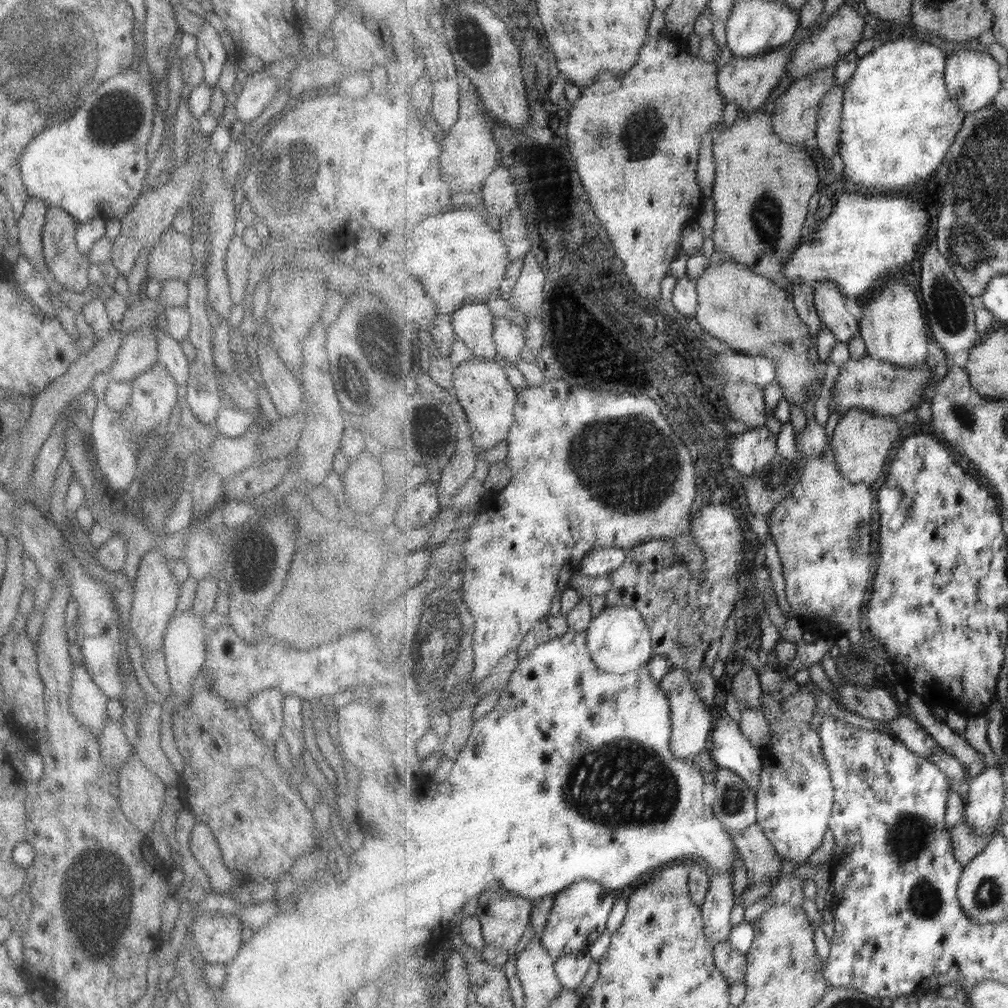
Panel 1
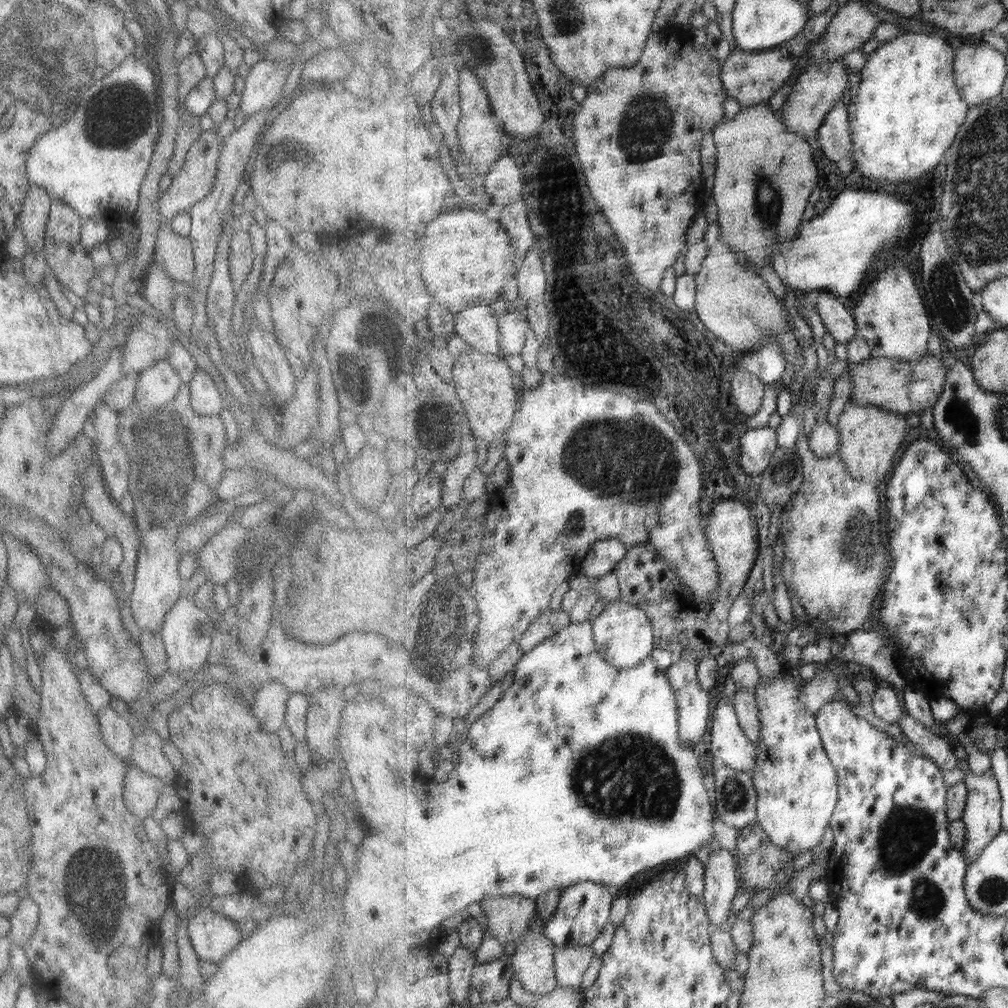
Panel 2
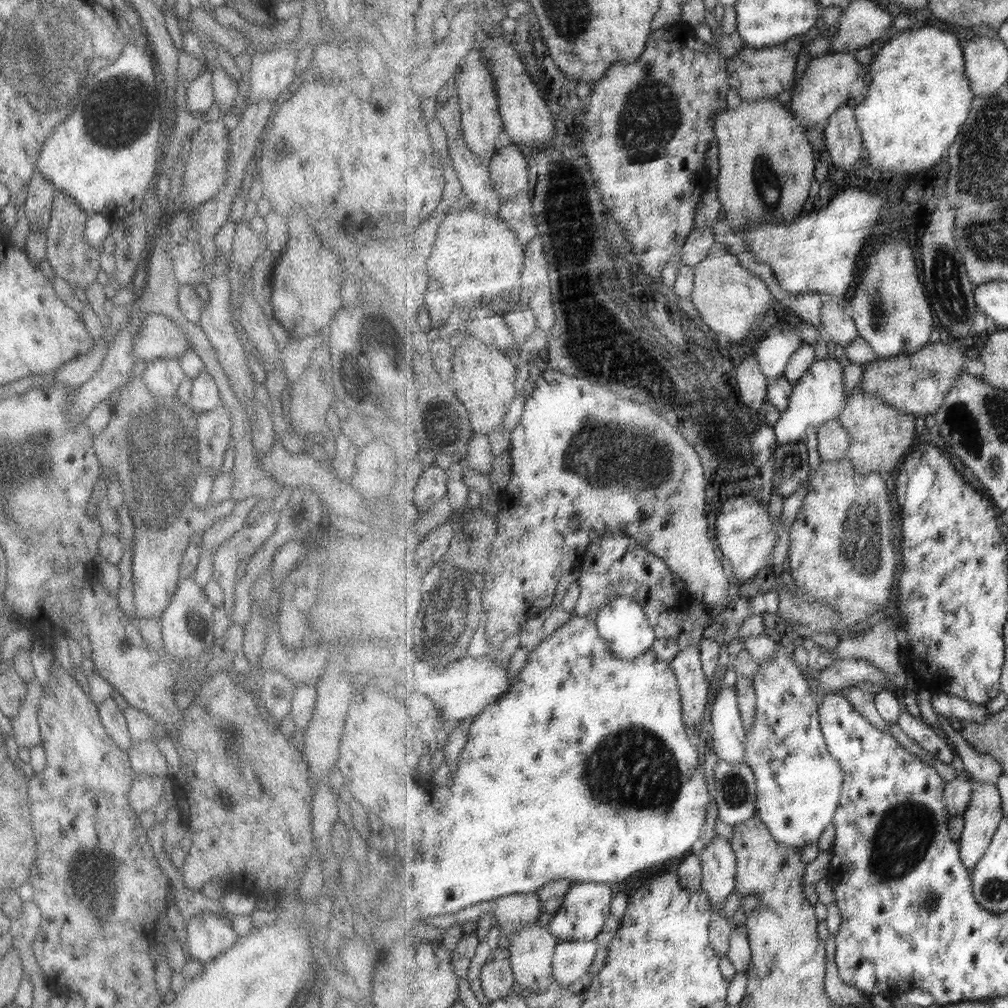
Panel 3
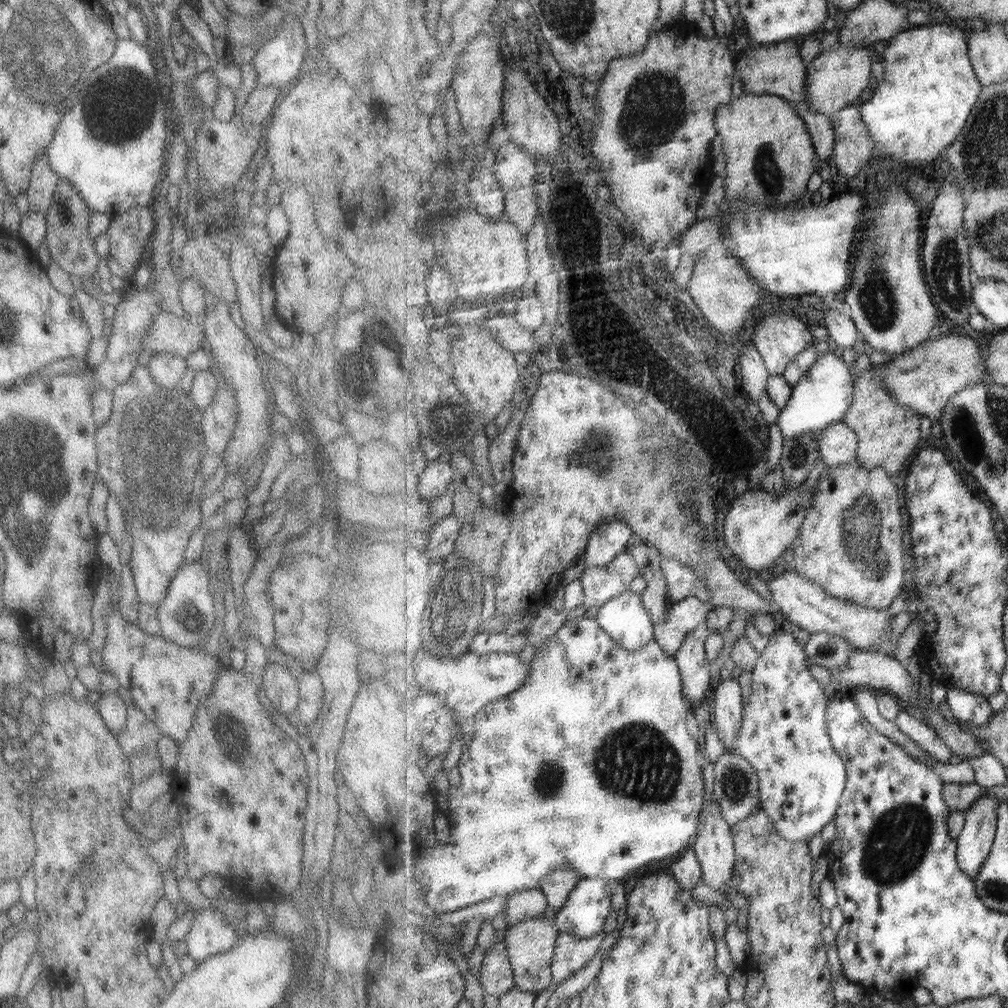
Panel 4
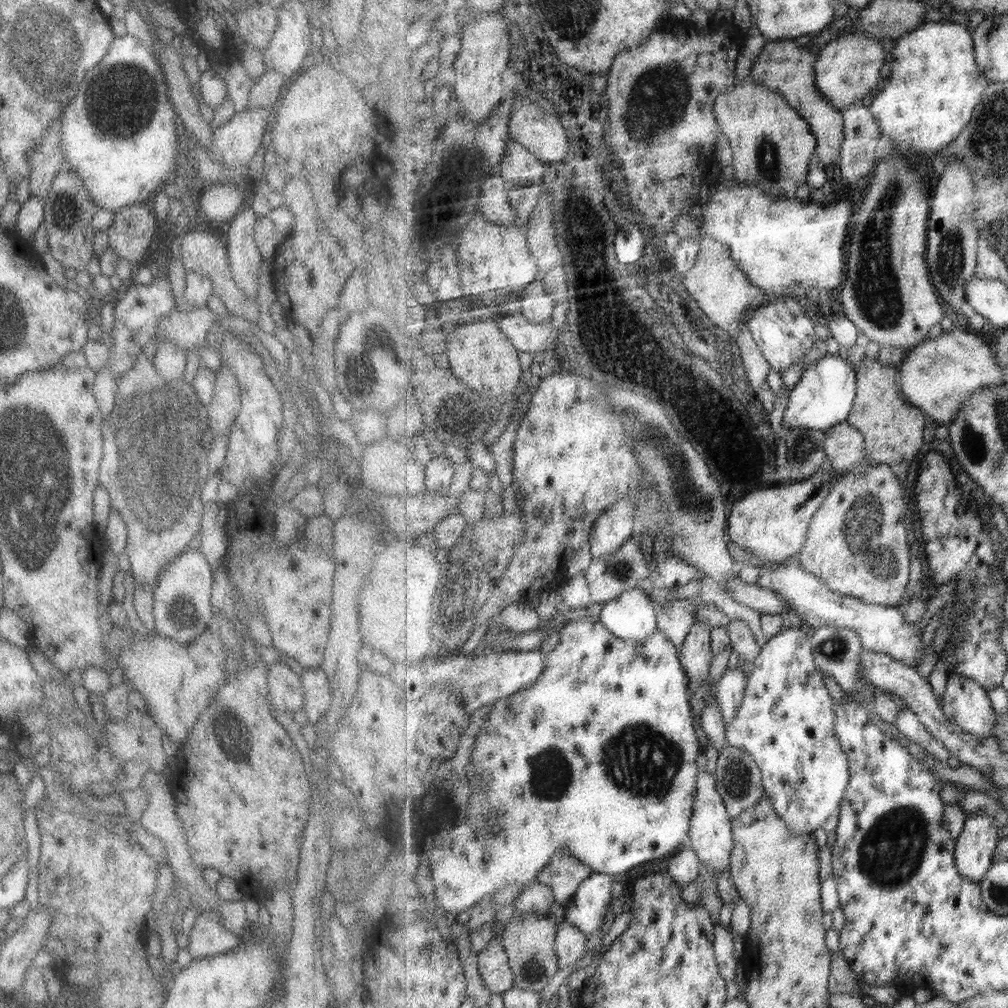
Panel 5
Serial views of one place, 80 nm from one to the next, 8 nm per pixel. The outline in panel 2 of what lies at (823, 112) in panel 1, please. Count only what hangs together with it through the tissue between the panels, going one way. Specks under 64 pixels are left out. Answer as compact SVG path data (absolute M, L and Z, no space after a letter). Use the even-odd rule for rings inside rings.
M841 100L827 113L825 122L819 128L818 142L829 160L852 159L851 122L848 101Z

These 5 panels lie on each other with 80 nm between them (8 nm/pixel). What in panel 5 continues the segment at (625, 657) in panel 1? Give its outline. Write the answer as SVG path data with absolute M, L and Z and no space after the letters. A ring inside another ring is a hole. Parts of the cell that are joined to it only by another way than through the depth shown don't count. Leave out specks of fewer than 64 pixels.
M635 587L633 590L621 594L619 598L604 604L600 612L600 622L625 642L641 642L651 637L659 628L659 607L651 599L648 591Z

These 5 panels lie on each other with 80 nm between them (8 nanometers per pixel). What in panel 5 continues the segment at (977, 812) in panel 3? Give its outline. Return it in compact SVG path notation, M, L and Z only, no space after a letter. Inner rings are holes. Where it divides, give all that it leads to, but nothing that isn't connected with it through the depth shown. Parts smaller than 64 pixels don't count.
M970 814L963 833L956 839L955 862L958 864L959 873L973 882L981 884L994 865L1000 843L997 827L997 820L989 814Z

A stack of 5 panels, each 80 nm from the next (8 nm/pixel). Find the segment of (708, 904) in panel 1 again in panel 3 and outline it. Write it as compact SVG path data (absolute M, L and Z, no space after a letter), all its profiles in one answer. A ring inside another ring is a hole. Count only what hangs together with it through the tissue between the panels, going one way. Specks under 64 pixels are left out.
M715 833L706 847L696 853L700 856L703 879L702 890L710 898L710 907L723 913L728 898L737 890L738 858L731 842Z

